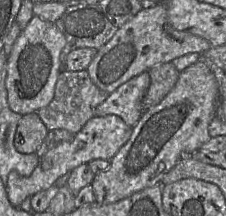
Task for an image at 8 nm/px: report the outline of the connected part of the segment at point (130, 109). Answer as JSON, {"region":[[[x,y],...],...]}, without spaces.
{"region":[[[144,71],[110,93],[98,105],[95,114],[98,116],[118,115],[127,125],[134,127],[144,112],[142,100],[149,85],[149,72]]]}

